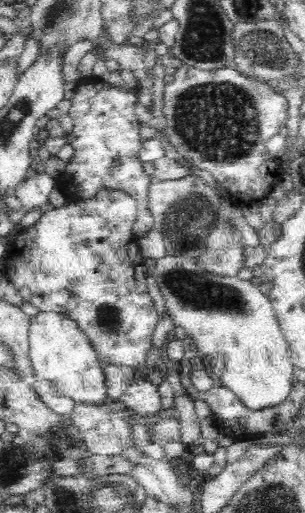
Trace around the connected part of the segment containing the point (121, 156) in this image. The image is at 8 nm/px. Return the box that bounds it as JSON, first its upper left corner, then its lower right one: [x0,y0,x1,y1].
[56,80,154,238]

